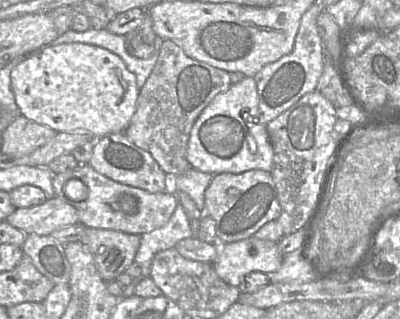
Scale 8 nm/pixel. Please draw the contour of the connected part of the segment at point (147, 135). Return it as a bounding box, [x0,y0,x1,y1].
[124,40,230,176]

